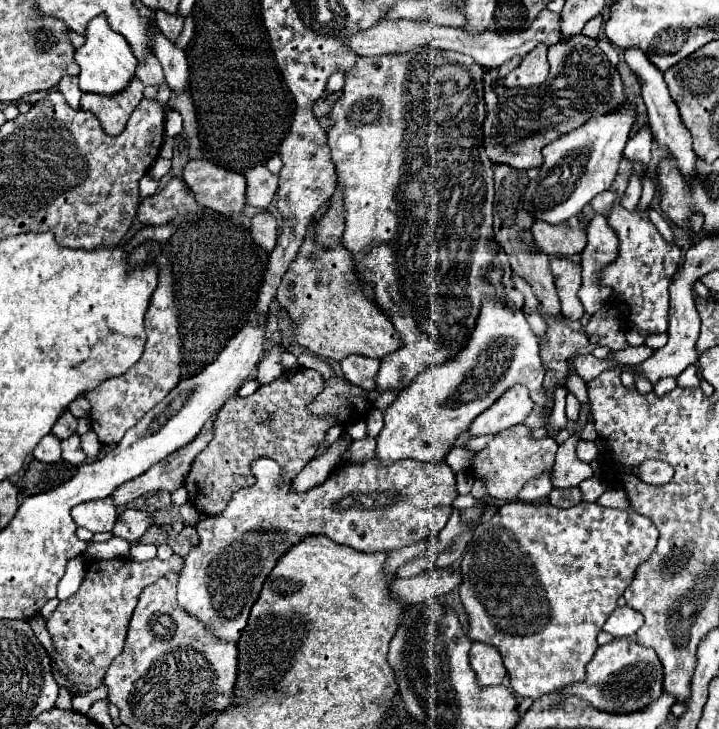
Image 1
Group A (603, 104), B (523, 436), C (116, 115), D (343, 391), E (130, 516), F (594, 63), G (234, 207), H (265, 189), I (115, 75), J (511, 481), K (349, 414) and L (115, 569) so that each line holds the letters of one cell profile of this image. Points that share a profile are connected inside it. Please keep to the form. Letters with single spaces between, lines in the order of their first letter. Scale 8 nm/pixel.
A F
B J
C
D K
E
G
H
I
L

